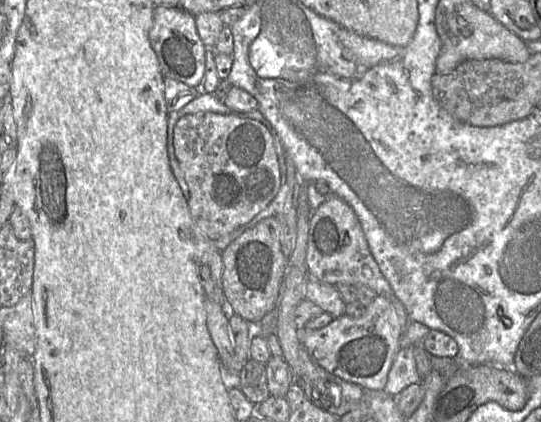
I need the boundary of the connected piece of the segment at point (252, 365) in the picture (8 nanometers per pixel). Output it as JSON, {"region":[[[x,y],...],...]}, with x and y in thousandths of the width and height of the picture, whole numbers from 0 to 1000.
{"region":[[[462,851],[442,884],[442,912],[438,917],[473,962],[499,938],[490,865]]]}

